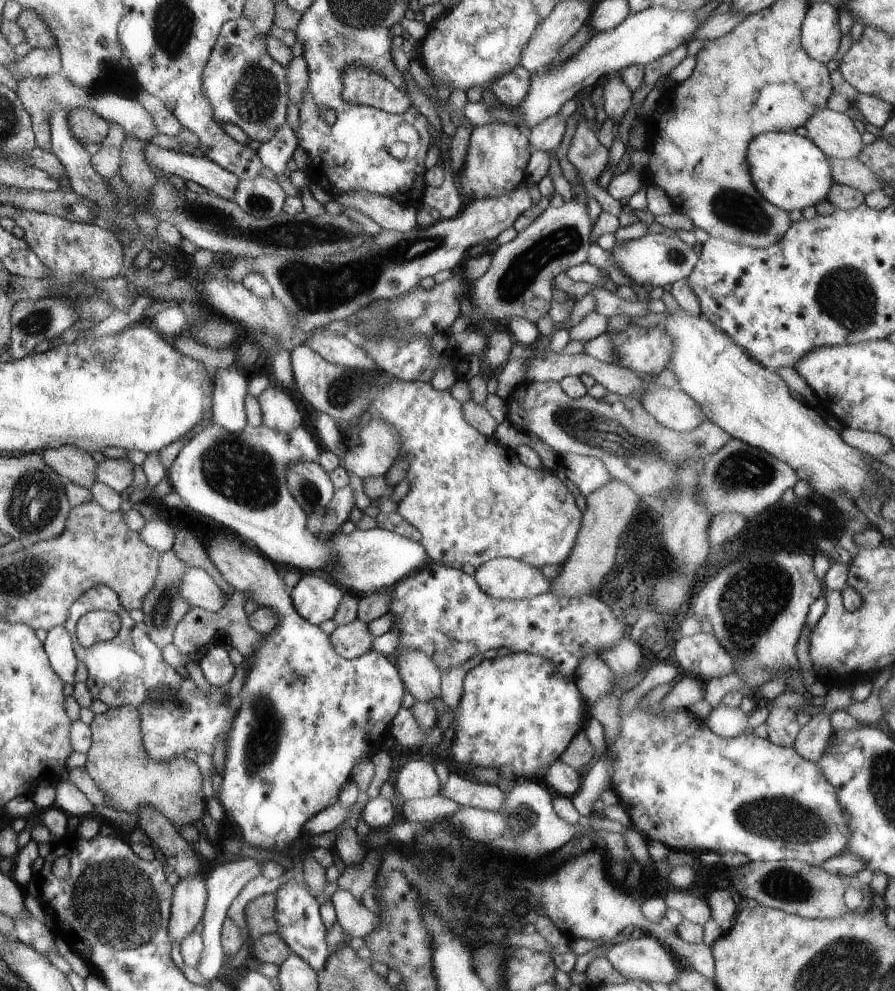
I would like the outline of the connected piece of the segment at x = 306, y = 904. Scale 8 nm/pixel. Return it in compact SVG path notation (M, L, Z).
M288 881L275 892L277 896L276 918L280 936L291 948L291 952L301 956L317 974L324 970L330 950L327 943L327 926L321 917L321 904L316 897L306 890L305 882Z

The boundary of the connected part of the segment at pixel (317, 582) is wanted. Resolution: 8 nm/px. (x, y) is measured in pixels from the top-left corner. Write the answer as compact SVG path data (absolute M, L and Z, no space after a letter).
M305 572L289 595L295 611L310 624L319 625L333 619L345 593L328 576Z

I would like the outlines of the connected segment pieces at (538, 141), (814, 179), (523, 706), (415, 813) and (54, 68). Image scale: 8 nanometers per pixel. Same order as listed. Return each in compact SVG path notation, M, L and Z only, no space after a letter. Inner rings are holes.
M558 113L549 116L532 130L528 131L531 152L535 150L552 151L556 150L564 132L566 132L566 121L568 118Z
M765 132L755 136L746 153L749 175L757 191L769 202L786 212L804 210L826 200L826 194L835 183L831 175L829 157L812 140L792 132Z
M509 653L502 657L495 657L493 659L484 659L478 666L470 669L468 674L464 677L463 693L460 699L460 704L454 709L446 709L445 712L438 717L436 727L439 727L444 732L450 725L453 726L455 732L453 740L450 742L448 759L457 761L460 764L472 763L472 766L482 767L496 767L504 766L504 764L510 764L514 769L514 779L520 780L534 780L537 777L532 774L536 774L544 766L551 765L555 761L558 761L561 754L566 750L568 744L574 736L585 729L585 724L588 725L590 716L590 706L585 701L581 690L576 686L573 677L564 676L558 669L557 664L554 664L548 657L539 654L530 653Z
M441 792L428 798L414 798L402 803L402 817L408 821L435 822L450 818L459 809L454 800L446 798Z
M57 45L49 49L30 49L26 56L18 59L16 65L4 67L9 70L8 75L12 75L17 82L27 76L54 76L61 73L61 52Z

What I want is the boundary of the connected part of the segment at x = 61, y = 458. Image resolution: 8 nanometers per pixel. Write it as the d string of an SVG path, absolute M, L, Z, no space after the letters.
M64 445L57 449L47 449L41 451L41 456L60 476L74 484L90 489L98 481L97 462L89 452L78 447Z

